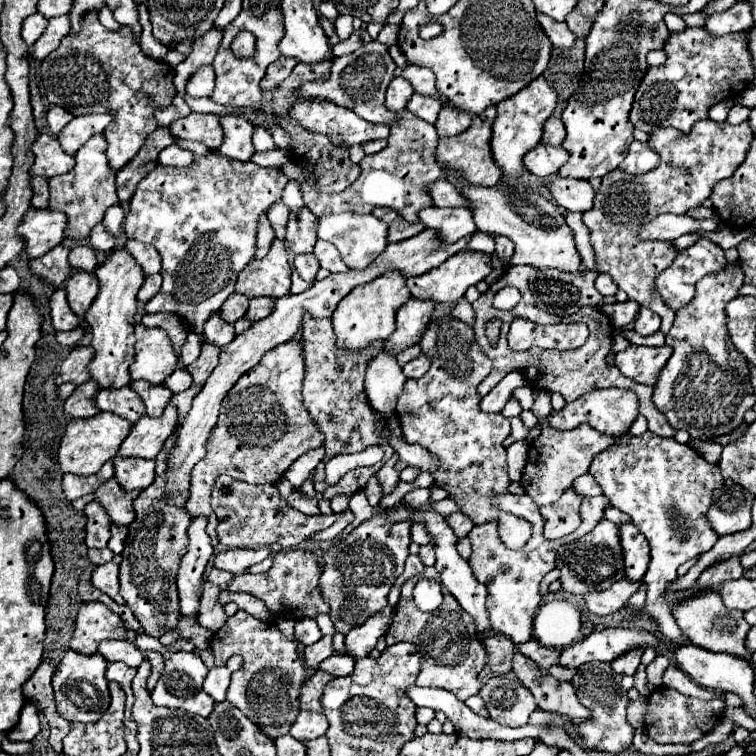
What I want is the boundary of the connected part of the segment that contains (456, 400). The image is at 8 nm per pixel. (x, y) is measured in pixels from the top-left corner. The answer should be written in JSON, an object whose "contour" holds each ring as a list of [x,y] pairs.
{"contour":[[[451,316],[433,320],[429,324],[427,332],[423,334],[419,346],[421,346],[423,354],[431,360],[431,368],[419,380],[405,382],[405,386],[397,398],[395,410],[397,410],[399,422],[401,422],[403,438],[407,442],[415,442],[415,444],[423,446],[439,460],[439,468],[431,474],[435,478],[435,486],[447,490],[449,498],[453,498],[461,506],[461,512],[467,514],[467,518],[471,518],[473,524],[479,526],[479,524],[487,524],[491,520],[499,522],[503,518],[503,512],[495,510],[491,500],[493,500],[493,496],[507,492],[507,486],[511,484],[509,476],[507,476],[507,456],[505,456],[505,448],[503,448],[503,440],[509,436],[511,428],[509,428],[509,420],[505,416],[487,414],[479,408],[477,386],[491,372],[491,360],[479,350],[473,330]]]}

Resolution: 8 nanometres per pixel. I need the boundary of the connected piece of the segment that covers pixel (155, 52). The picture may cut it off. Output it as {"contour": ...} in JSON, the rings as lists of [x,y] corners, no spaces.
{"contour":[[[139,4],[139,6],[137,6],[137,10],[139,10],[141,26],[143,26],[143,32],[141,32],[141,42],[139,42],[139,44],[141,44],[141,50],[143,50],[147,56],[151,56],[151,58],[161,60],[161,58],[169,52],[169,48],[167,48],[167,46],[163,46],[159,40],[155,40],[155,38],[153,38],[147,6],[145,6],[145,4]]]}

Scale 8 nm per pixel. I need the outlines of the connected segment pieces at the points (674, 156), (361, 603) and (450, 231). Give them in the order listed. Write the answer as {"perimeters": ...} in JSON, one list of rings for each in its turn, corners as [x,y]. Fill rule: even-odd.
{"perimeters":[[[[701,120],[693,126],[691,134],[679,134],[675,128],[657,130],[651,134],[649,144],[661,156],[661,164],[655,170],[637,176],[619,170],[605,174],[595,196],[595,206],[583,214],[583,224],[591,230],[597,272],[609,274],[631,300],[637,300],[643,308],[659,314],[663,334],[669,332],[675,312],[661,302],[653,280],[655,274],[671,266],[677,250],[669,242],[639,242],[635,234],[639,234],[639,226],[647,222],[647,218],[665,212],[685,214],[689,208],[701,206],[701,202],[709,198],[713,186],[719,180],[731,178],[743,164],[751,140],[753,130],[749,122],[731,126],[727,122]]],[[[383,514],[361,522],[347,538],[329,546],[321,558],[321,594],[329,604],[331,620],[337,632],[347,634],[351,628],[361,626],[371,614],[387,606],[387,594],[397,576],[403,574],[405,558],[409,556],[411,522],[393,524]]],[[[429,206],[419,212],[419,220],[427,226],[437,230],[443,242],[457,242],[463,236],[471,236],[477,226],[473,224],[473,214],[467,208],[437,208]]]]}

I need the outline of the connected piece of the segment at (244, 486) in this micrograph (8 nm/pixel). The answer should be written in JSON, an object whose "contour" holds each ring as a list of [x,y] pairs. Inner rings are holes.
{"contour":[[[221,476],[215,482],[211,506],[219,518],[217,534],[219,542],[227,548],[263,548],[279,544],[283,548],[295,548],[301,542],[309,540],[315,532],[321,532],[329,528],[337,514],[317,514],[317,516],[305,516],[299,510],[291,508],[287,500],[281,498],[275,484],[263,484],[263,486],[251,486],[247,482],[233,480],[231,476]]]}

